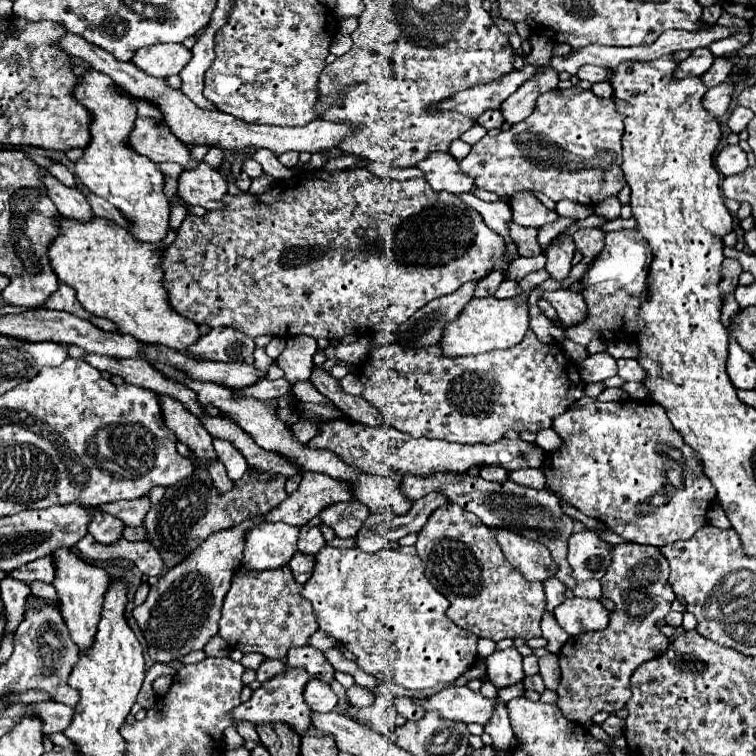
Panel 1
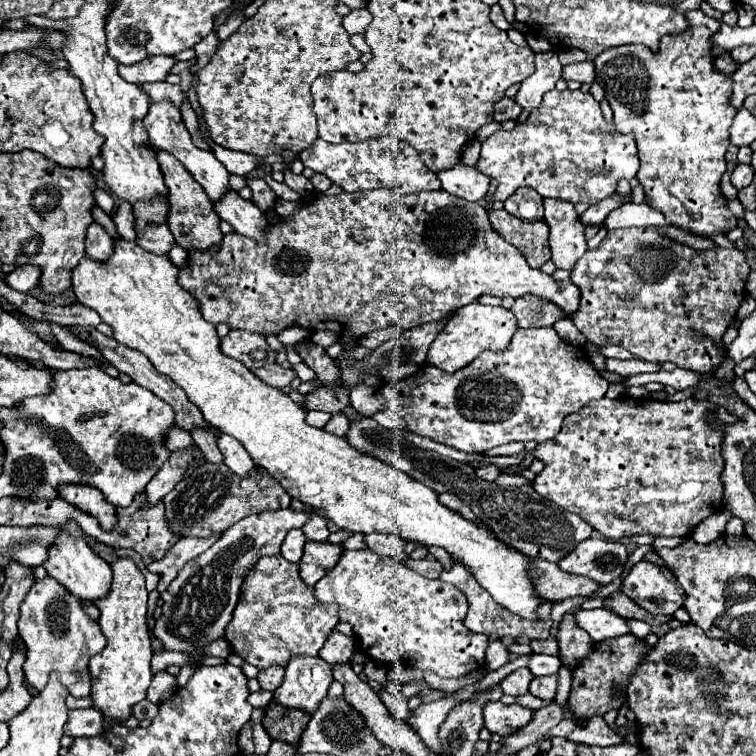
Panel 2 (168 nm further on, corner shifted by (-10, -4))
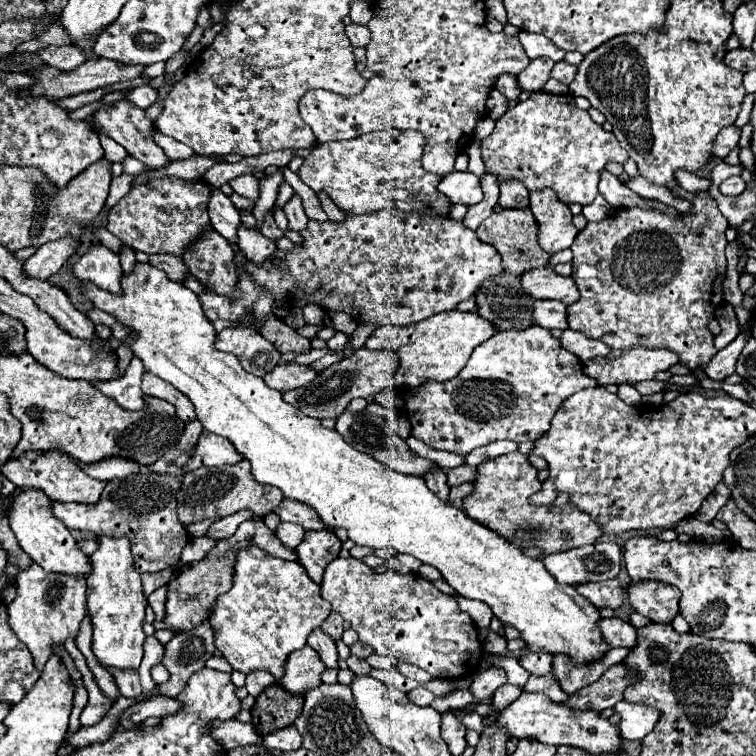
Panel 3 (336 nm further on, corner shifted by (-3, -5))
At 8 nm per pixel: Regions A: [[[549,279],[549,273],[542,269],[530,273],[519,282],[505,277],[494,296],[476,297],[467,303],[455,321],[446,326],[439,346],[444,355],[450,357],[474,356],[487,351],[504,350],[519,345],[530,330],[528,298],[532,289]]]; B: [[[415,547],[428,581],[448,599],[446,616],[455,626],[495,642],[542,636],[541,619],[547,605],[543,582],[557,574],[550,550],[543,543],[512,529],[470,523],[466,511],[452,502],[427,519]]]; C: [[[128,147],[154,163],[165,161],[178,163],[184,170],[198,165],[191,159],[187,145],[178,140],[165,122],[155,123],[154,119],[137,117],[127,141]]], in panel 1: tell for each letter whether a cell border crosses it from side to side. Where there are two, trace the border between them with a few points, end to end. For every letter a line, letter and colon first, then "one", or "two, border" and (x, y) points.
A: two, border (519, 282), (520, 293), (508, 298), (492, 296)
B: two, border (491, 528), (493, 538), (501, 548), (505, 558), (526, 579), (536, 579), (542, 582)
C: one

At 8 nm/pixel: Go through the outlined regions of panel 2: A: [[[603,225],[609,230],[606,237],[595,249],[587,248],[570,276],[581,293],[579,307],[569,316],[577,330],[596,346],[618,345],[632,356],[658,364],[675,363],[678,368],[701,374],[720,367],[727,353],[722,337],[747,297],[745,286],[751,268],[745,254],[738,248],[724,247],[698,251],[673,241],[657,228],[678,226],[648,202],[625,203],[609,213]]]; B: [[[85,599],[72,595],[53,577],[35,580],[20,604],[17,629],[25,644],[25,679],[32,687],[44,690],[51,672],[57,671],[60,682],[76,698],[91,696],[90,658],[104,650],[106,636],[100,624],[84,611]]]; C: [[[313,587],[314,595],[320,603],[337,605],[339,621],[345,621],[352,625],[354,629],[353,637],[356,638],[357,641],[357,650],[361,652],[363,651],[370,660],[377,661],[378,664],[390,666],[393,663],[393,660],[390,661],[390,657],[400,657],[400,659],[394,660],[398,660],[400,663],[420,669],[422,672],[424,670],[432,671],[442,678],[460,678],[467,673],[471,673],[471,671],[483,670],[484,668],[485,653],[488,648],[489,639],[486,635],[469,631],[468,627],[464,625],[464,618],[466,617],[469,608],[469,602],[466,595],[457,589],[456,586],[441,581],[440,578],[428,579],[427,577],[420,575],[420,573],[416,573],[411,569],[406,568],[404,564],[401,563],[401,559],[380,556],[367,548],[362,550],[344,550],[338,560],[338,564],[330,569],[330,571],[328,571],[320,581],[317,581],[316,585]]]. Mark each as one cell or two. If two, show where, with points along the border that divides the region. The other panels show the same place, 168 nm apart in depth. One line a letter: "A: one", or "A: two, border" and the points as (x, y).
A: two, border (657, 227), (652, 225), (631, 225), (611, 228), (609, 230)
B: one
C: one

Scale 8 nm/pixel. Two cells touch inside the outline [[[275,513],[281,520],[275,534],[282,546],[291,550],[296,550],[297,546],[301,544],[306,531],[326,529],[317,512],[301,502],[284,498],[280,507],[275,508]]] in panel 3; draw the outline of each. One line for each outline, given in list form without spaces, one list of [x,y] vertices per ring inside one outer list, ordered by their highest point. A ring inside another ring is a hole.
[[[284,498],[280,507],[275,508],[275,513],[279,515],[281,522],[297,524],[297,526],[301,526],[306,531],[326,529],[317,512],[314,512],[312,507],[301,502]]]
[[[280,522],[277,526],[275,534],[279,538],[282,546],[296,550],[297,546],[303,541],[306,530],[303,530],[301,526],[297,524],[290,524],[286,522]]]

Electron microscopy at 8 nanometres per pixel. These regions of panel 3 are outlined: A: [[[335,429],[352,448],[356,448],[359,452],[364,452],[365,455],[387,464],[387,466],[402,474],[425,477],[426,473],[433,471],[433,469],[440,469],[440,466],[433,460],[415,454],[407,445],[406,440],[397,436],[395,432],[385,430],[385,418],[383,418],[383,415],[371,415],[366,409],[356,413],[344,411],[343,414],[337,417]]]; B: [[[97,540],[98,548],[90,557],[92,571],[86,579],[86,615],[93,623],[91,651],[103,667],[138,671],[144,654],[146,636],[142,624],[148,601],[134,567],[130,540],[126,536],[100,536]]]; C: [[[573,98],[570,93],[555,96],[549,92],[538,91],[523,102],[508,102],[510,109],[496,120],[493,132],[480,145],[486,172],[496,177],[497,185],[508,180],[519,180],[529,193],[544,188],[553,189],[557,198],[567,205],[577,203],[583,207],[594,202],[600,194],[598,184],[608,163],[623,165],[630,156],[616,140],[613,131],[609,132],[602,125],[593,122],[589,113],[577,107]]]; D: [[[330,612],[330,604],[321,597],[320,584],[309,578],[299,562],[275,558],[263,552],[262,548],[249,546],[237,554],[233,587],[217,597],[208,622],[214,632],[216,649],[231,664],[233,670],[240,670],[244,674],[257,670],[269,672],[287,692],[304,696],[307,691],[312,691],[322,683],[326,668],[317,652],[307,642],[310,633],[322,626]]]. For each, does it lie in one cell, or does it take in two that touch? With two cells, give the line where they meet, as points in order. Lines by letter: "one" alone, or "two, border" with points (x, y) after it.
A: one
B: one
C: one
D: two, border (306, 645), (294, 650), (286, 658), (283, 674), (278, 681)

